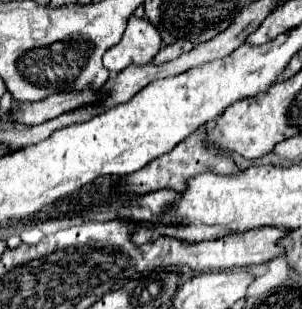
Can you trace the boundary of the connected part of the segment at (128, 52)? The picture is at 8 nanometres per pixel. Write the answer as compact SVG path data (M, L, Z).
M131 16L121 42L105 52L103 66L109 72L121 72L129 64L149 64L159 52L159 46L161 36L151 26L151 22L145 18Z

